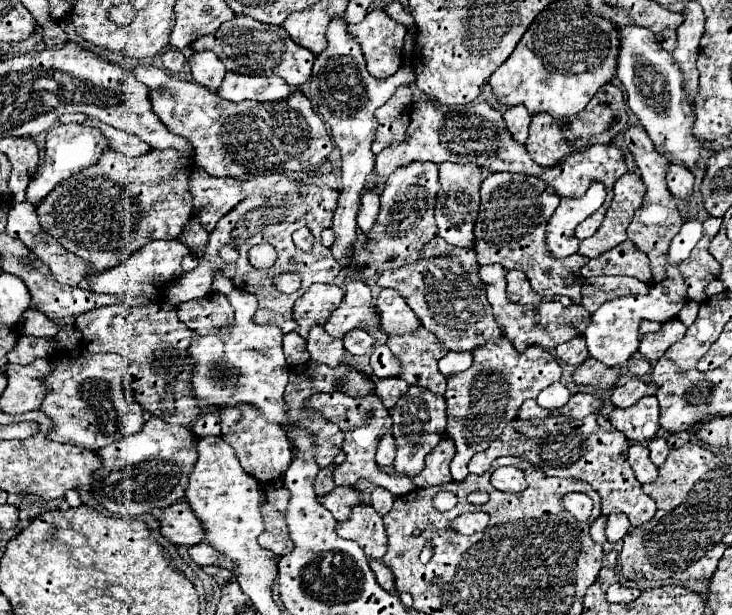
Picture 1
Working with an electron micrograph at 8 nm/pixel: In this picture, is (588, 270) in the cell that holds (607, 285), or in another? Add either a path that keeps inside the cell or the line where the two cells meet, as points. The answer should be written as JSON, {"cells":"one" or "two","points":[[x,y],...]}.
{"cells":"two","points":[[584,279],[604,275],[632,276],[637,280],[642,280],[643,282],[650,284]]}

